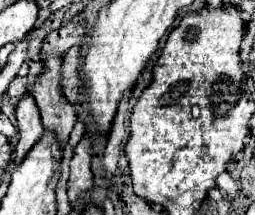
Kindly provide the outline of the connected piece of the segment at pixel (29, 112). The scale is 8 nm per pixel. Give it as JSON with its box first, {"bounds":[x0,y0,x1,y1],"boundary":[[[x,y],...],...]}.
{"bounds":[16,93,44,163],"boundary":[[[24,93],[24,97],[18,101],[16,119],[20,127],[20,139],[16,145],[16,163],[20,163],[30,151],[32,143],[36,143],[44,131],[40,121],[40,109],[36,107],[36,101],[30,93]]]}

